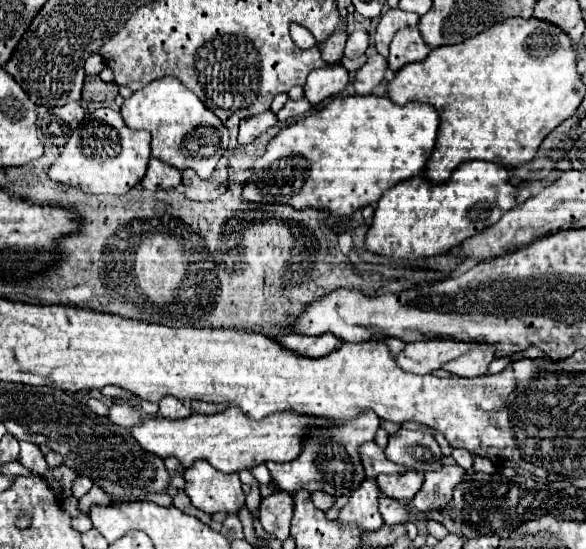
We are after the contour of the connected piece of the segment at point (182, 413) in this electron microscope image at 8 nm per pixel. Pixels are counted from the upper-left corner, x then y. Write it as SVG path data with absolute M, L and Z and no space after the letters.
M166 396L164 400L160 400L160 402L158 402L158 406L160 406L158 414L160 414L162 418L170 418L170 420L188 418L188 416L192 414L192 410L190 410L190 408L188 408L184 402L174 400L172 396Z

